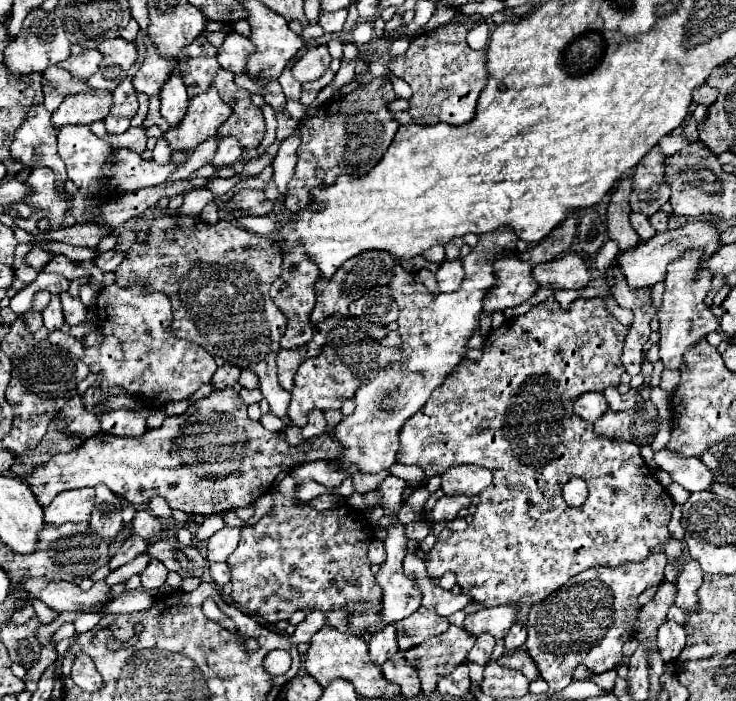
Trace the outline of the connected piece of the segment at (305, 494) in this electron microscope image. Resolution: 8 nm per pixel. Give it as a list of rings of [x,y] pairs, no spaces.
[[[307,479],[307,481],[303,481],[303,483],[297,485],[295,499],[303,501],[303,503],[309,503],[313,497],[317,497],[317,495],[321,495],[321,493],[327,493],[327,491],[329,491],[327,487],[323,487],[323,485],[319,485],[319,483]]]

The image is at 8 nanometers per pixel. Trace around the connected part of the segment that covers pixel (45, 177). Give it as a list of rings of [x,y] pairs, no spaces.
[[[35,167],[31,169],[31,175],[27,179],[27,183],[35,189],[33,195],[29,195],[25,201],[33,207],[47,207],[49,209],[49,221],[53,223],[55,229],[59,229],[59,223],[65,217],[65,207],[67,207],[67,199],[59,197],[55,191],[55,179],[53,179],[53,171],[45,169],[45,167]]]

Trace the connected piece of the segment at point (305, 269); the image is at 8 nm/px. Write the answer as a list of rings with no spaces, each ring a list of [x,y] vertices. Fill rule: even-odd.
[[[293,249],[283,257],[283,273],[273,281],[271,285],[271,299],[273,303],[285,313],[287,317],[287,331],[281,337],[281,349],[295,349],[311,341],[315,327],[309,323],[311,309],[315,305],[315,283],[319,279],[319,269],[317,265],[301,251]]]

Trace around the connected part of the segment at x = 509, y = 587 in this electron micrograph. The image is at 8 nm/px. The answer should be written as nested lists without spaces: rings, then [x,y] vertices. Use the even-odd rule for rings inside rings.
[[[549,297],[545,303],[533,307],[529,313],[505,319],[505,323],[499,329],[491,329],[491,333],[485,337],[483,357],[479,361],[475,361],[475,363],[469,361],[469,359],[463,359],[455,367],[455,373],[451,373],[451,377],[447,377],[447,381],[443,381],[443,385],[439,385],[439,389],[429,397],[427,405],[403,425],[403,429],[401,429],[401,451],[397,455],[397,461],[401,461],[403,465],[419,465],[419,467],[423,467],[427,479],[433,477],[435,473],[443,475],[447,469],[451,469],[455,465],[477,465],[477,467],[493,469],[491,471],[493,473],[493,483],[483,493],[479,493],[479,507],[473,513],[473,521],[467,525],[467,529],[453,531],[445,541],[437,541],[435,547],[427,555],[421,549],[415,551],[419,557],[425,559],[427,573],[429,573],[431,579],[439,579],[445,571],[453,571],[457,575],[457,585],[461,587],[461,591],[467,597],[471,597],[473,603],[481,603],[485,607],[497,607],[497,605],[503,605],[507,601],[515,603],[519,607],[517,609],[517,623],[525,625],[527,623],[527,613],[531,611],[531,605],[537,605],[539,601],[549,597],[555,589],[565,585],[573,575],[577,575],[577,573],[581,573],[585,569],[591,569],[591,567],[617,567],[617,565],[629,563],[629,561],[645,561],[649,555],[663,551],[663,545],[667,543],[667,539],[671,539],[667,525],[671,521],[673,501],[671,501],[671,497],[667,495],[665,489],[655,489],[657,479],[655,479],[653,471],[649,471],[649,467],[645,465],[643,457],[639,455],[639,447],[629,443],[629,441],[611,441],[607,437],[595,435],[593,433],[593,423],[583,421],[573,411],[575,397],[579,397],[583,393],[589,393],[589,391],[603,393],[607,387],[617,387],[619,385],[619,377],[623,373],[621,349],[623,349],[627,331],[629,331],[629,327],[621,325],[607,311],[603,299],[599,299],[599,297],[595,297],[595,299],[577,299],[577,301],[573,301],[569,305],[569,309],[563,309],[555,297]],[[571,477],[585,479],[587,489],[589,489],[587,501],[581,507],[573,507],[573,509],[565,505],[563,495],[561,495],[563,485]]]

